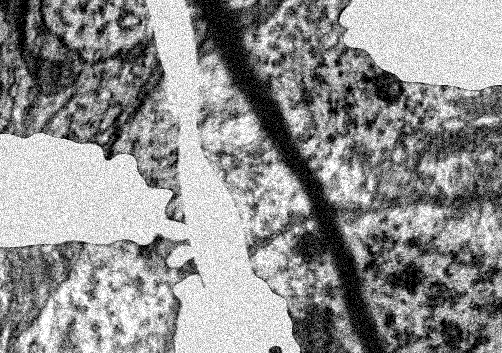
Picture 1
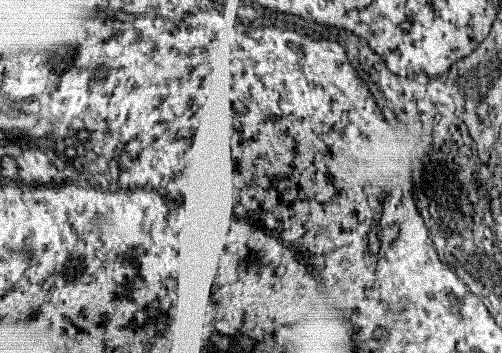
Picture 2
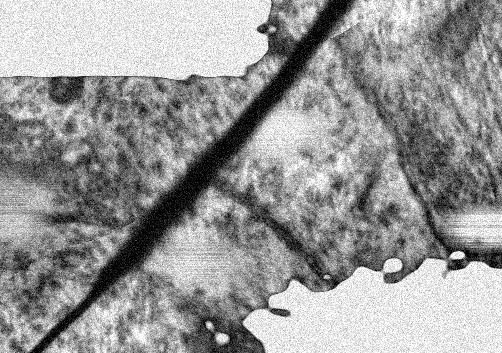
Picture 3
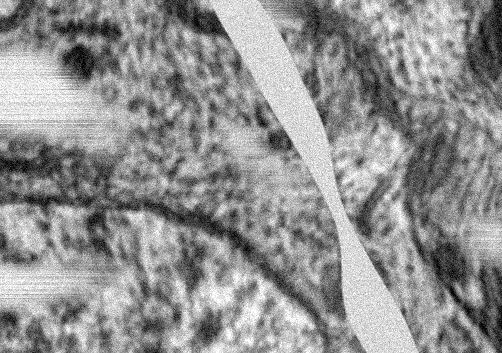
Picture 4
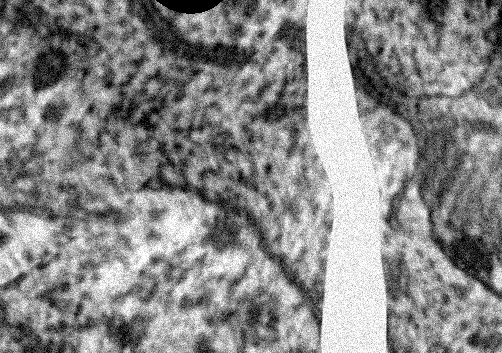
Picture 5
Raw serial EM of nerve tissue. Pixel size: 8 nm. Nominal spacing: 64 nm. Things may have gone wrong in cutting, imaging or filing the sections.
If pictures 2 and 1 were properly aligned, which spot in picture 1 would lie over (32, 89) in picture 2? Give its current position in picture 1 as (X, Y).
(447, 95)

